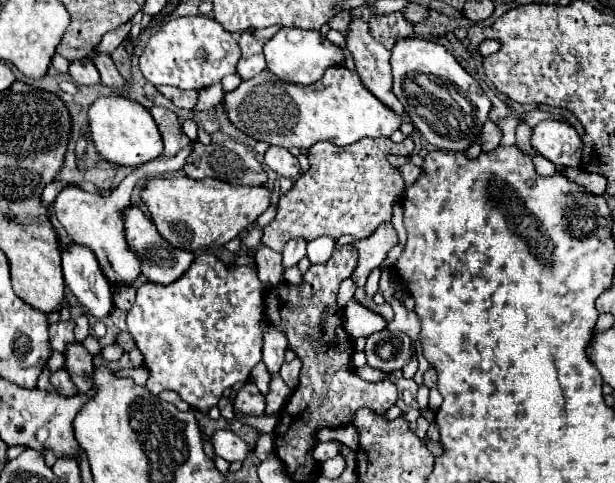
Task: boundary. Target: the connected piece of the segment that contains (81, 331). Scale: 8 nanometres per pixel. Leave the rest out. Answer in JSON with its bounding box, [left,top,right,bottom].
[74,314,90,342]

